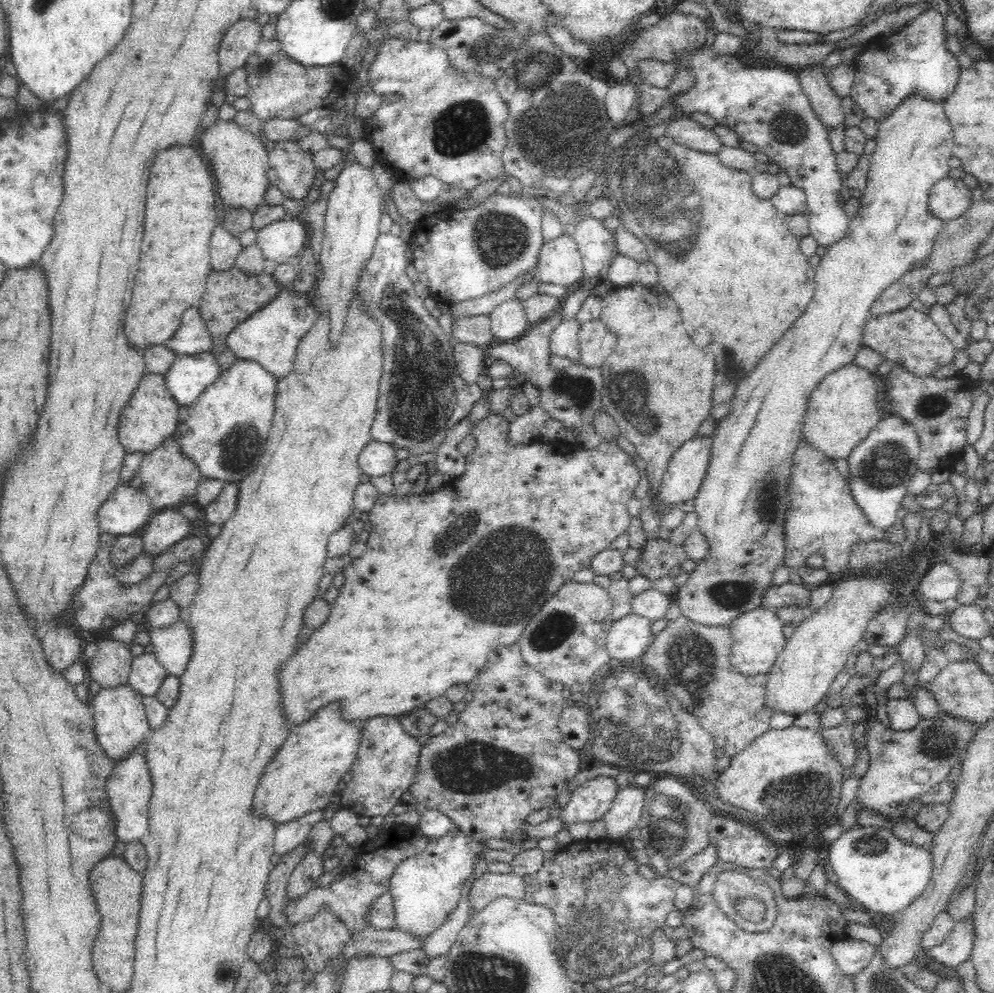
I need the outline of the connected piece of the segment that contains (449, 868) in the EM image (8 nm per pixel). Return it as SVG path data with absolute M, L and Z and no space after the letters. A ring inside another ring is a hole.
M454 826L444 836L429 839L428 846L422 852L398 862L389 882L389 894L394 897L396 906L395 928L411 933L418 939L426 939L436 931L447 920L459 902L464 882L469 874L472 874L474 860L478 858L482 848L484 848L484 842L468 837Z

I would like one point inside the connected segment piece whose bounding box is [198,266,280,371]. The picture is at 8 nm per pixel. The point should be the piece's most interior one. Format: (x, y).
(229, 297)

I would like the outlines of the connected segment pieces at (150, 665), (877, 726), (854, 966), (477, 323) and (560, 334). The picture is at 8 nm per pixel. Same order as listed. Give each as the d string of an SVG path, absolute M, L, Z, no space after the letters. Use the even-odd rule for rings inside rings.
M141 654L132 659L126 684L142 696L156 695L160 682L166 678L164 667L150 654Z
M938 709L936 717L920 716L916 726L908 730L892 732L875 717L870 717L866 721L869 765L855 796L859 808L874 810L886 818L895 820L904 814L914 798L946 780L952 767L964 760L966 749L975 736L975 722L956 718ZM916 770L927 772L928 780L916 782Z
M846 938L831 947L830 955L843 974L854 976L869 966L875 950L874 944Z
M490 315L457 318L451 326L456 342L486 348L494 340Z
M574 317L558 323L558 326L554 328L549 338L549 347L552 354L568 358L572 364L582 365L578 336L580 325Z

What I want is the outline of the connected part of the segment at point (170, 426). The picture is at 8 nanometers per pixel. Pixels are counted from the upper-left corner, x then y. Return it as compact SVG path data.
M144 373L119 419L118 434L124 451L127 454L134 454L134 452L146 454L161 446L166 438L174 435L177 430L178 408L174 397L166 389L165 375Z

